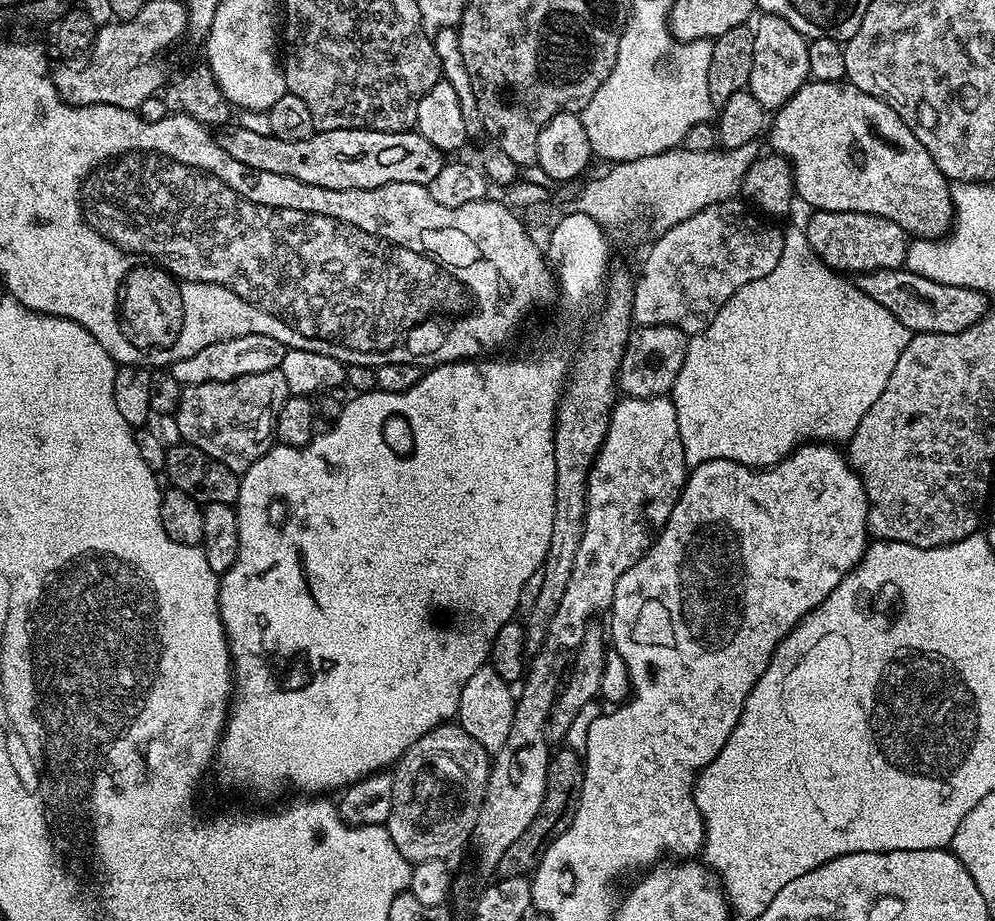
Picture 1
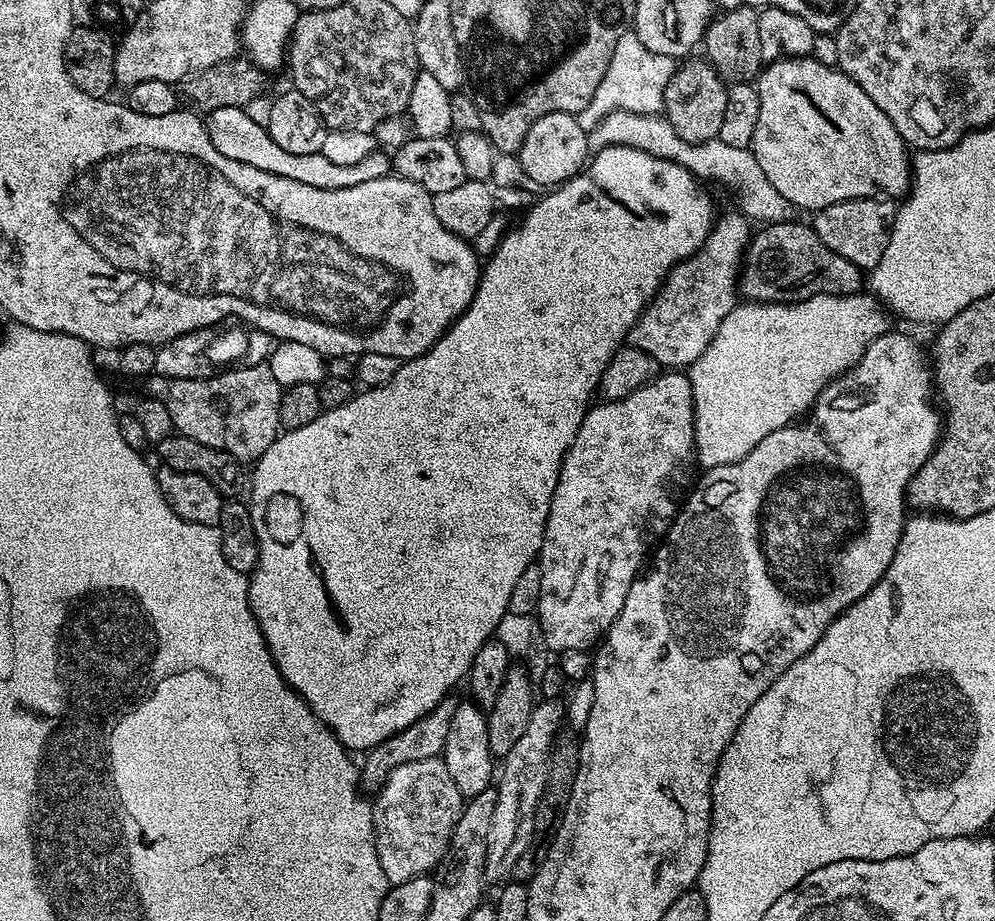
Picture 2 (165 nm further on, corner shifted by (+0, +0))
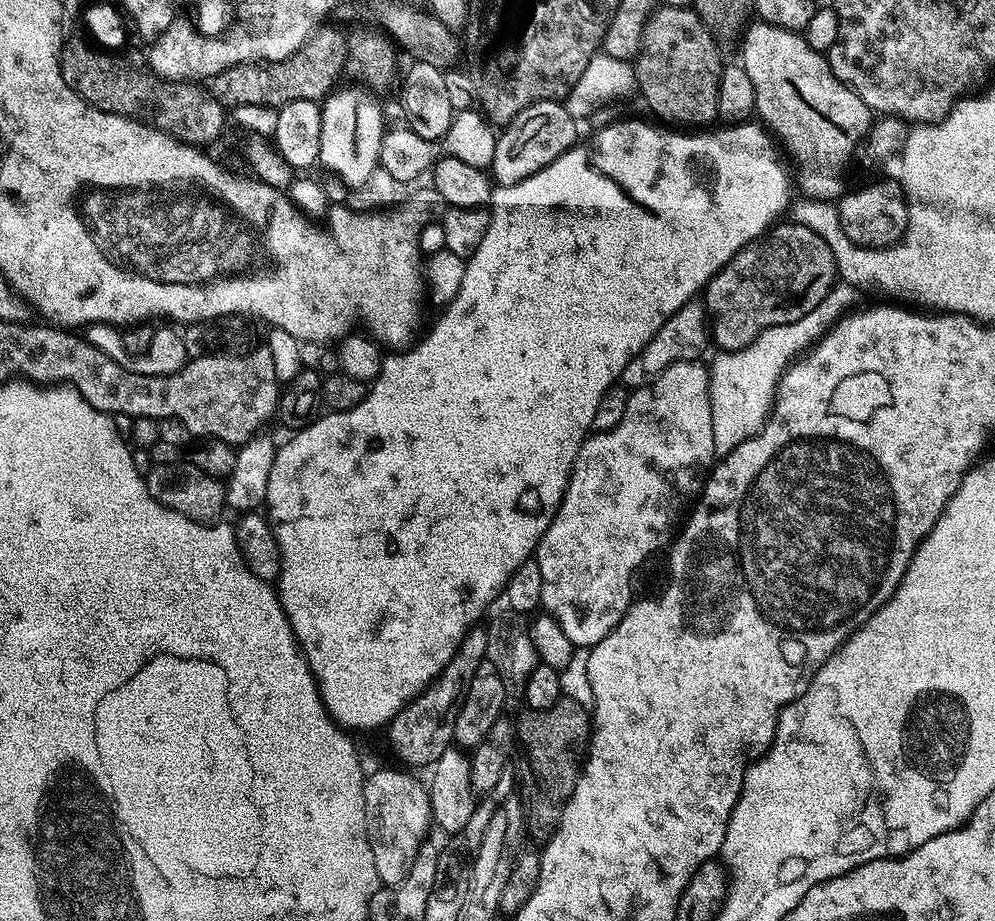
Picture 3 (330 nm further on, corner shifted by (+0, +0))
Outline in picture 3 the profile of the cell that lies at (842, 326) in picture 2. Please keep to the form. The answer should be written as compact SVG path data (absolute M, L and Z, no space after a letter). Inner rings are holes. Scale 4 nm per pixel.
M837 282L828 291L826 298L822 298L822 302L801 311L798 322L790 322L786 326L770 326L770 330L764 330L750 346L738 352L724 352L710 364L710 410L717 457L727 456L742 442L759 433L772 410L772 399L776 397L780 376L797 356L811 348L855 305L852 303L856 296L858 289L854 286Z

